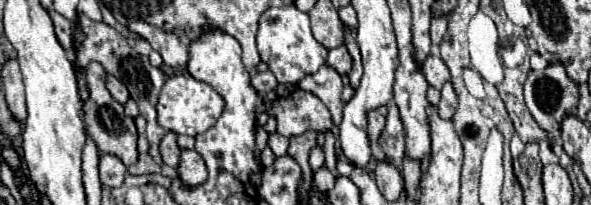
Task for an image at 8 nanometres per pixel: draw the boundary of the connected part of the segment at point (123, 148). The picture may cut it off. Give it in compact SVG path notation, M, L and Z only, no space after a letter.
M90 63L90 67L86 67L86 83L88 83L88 101L84 101L86 135L98 145L102 153L118 155L126 165L132 165L138 157L136 125L132 117L126 117L124 107L106 89L106 71L102 69L100 63Z

